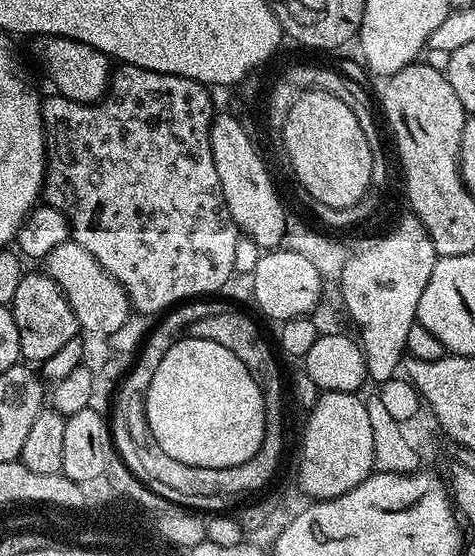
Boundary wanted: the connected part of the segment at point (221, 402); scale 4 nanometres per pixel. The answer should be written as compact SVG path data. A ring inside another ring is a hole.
M183 336L162 357L146 396L146 416L154 440L167 455L182 464L226 469L246 464L258 452L264 436L264 393L246 364L229 348L214 340Z

